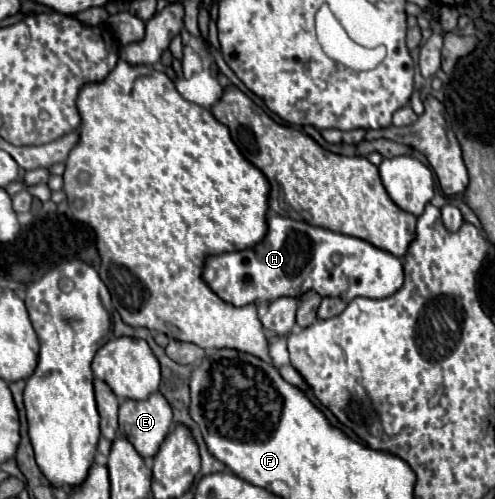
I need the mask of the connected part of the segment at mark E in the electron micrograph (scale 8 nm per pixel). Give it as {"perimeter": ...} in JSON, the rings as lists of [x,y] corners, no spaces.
{"perimeter":[[[154,392],[142,402],[120,402],[118,422],[122,436],[130,440],[138,454],[142,458],[152,458],[172,430],[172,408],[160,392]]]}

